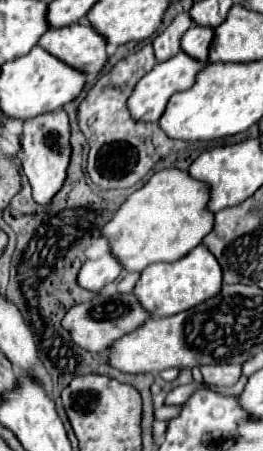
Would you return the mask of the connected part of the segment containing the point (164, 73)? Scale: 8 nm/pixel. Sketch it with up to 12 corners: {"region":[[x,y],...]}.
{"region":[[186,52],[160,62],[128,102],[138,120],[156,122],[170,96],[194,86],[210,60]]}

